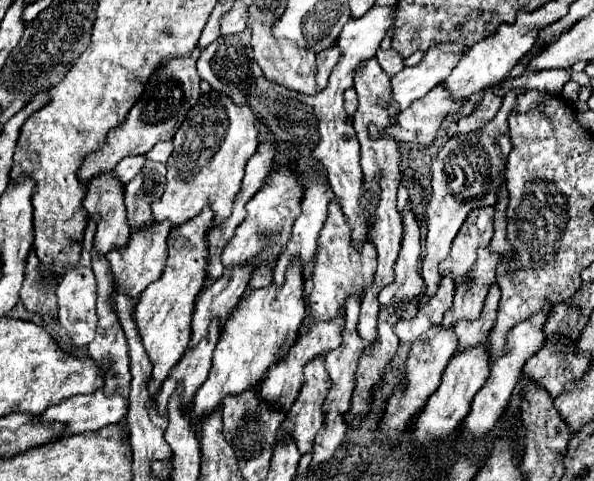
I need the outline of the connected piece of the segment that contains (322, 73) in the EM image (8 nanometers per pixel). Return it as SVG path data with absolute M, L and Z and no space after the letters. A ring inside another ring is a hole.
M330 47L330 49L324 49L324 51L318 53L318 59L316 59L316 63L318 63L318 73L316 73L316 87L318 87L318 91L326 89L330 71L338 63L338 59L340 59L340 49L338 47Z

